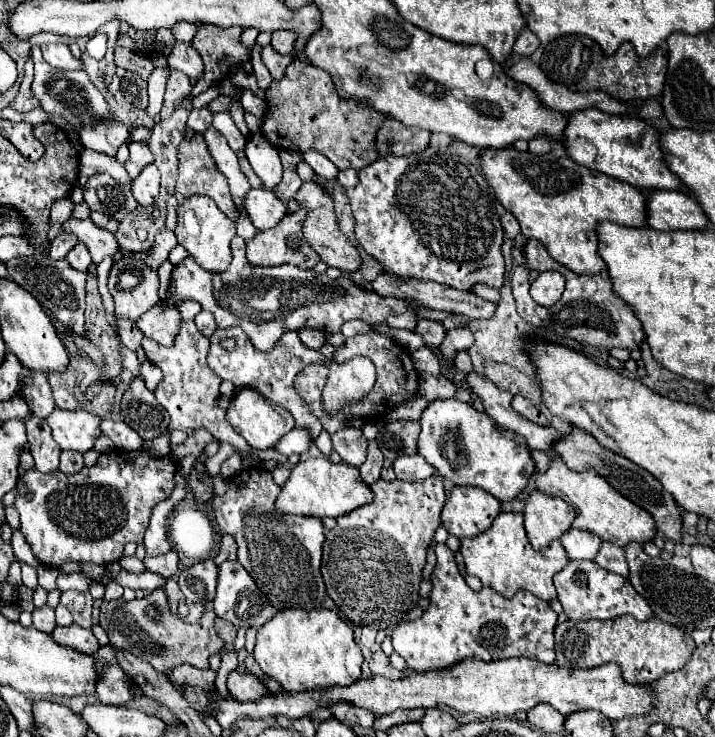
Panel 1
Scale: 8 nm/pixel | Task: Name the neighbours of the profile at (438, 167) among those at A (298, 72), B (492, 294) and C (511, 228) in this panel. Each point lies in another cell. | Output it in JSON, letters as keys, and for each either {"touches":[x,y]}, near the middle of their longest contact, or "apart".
{"A":{"touches":[368,163]},"B":{"touches":[486,286]},"C":{"touches":[502,227]}}

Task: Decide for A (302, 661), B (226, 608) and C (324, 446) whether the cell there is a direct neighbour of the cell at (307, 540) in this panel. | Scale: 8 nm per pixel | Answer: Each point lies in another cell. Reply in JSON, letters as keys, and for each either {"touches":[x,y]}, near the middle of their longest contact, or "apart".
{"A":{"touches":[298,608]},"B":{"touches":[256,584]},"C":"apart"}

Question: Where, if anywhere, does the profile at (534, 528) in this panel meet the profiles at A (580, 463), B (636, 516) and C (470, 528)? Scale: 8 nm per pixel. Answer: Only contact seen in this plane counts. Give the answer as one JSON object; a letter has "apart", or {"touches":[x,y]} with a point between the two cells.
{"A":"apart","B":{"touches":[562,500]},"C":"apart"}

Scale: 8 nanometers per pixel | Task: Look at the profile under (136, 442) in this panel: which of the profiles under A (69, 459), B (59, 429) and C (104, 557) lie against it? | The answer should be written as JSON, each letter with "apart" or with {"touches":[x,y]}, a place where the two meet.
{"A":"apart","B":{"touches":[100,426]},"C":{"touches":[121,450]}}

